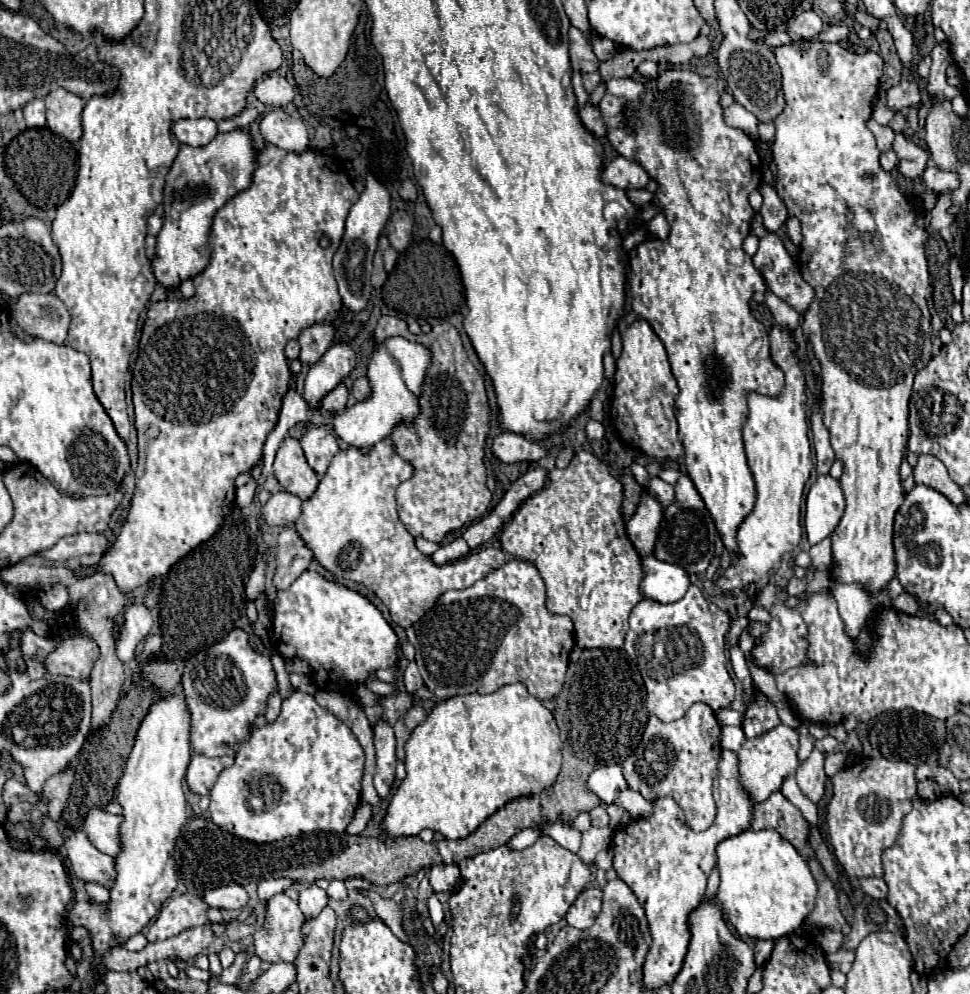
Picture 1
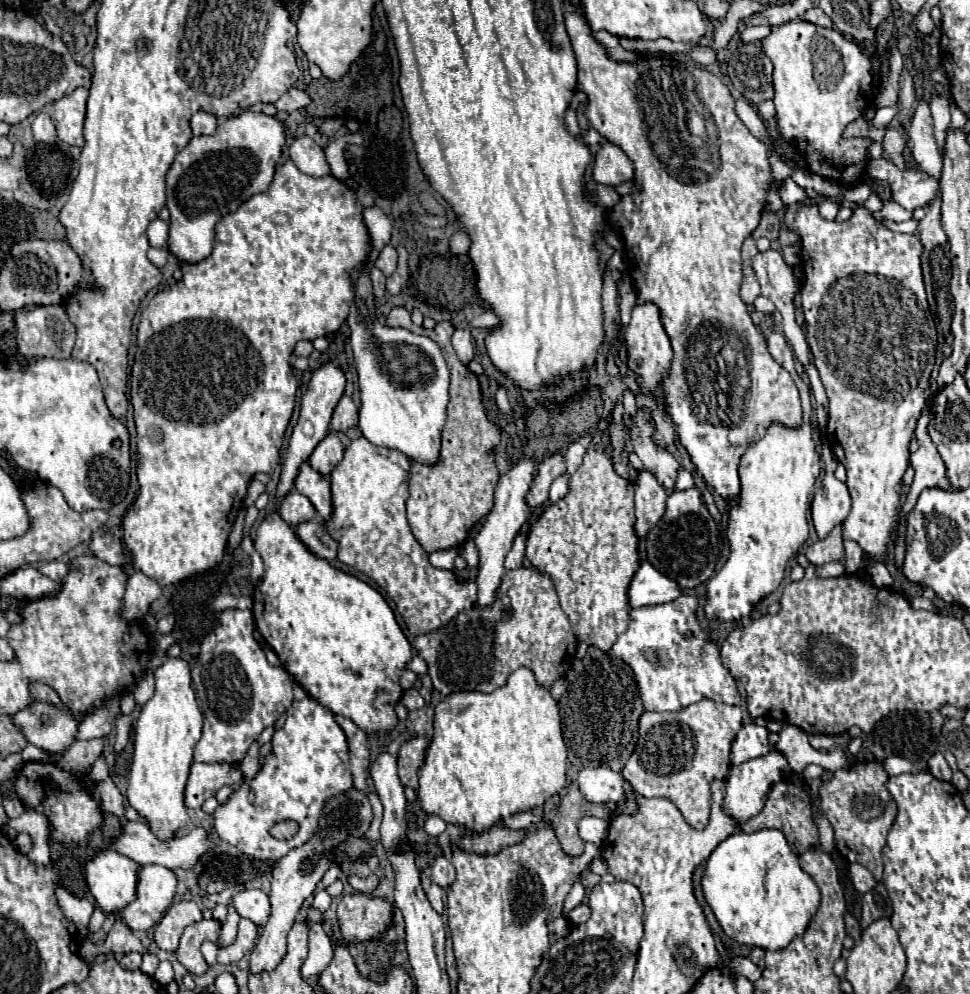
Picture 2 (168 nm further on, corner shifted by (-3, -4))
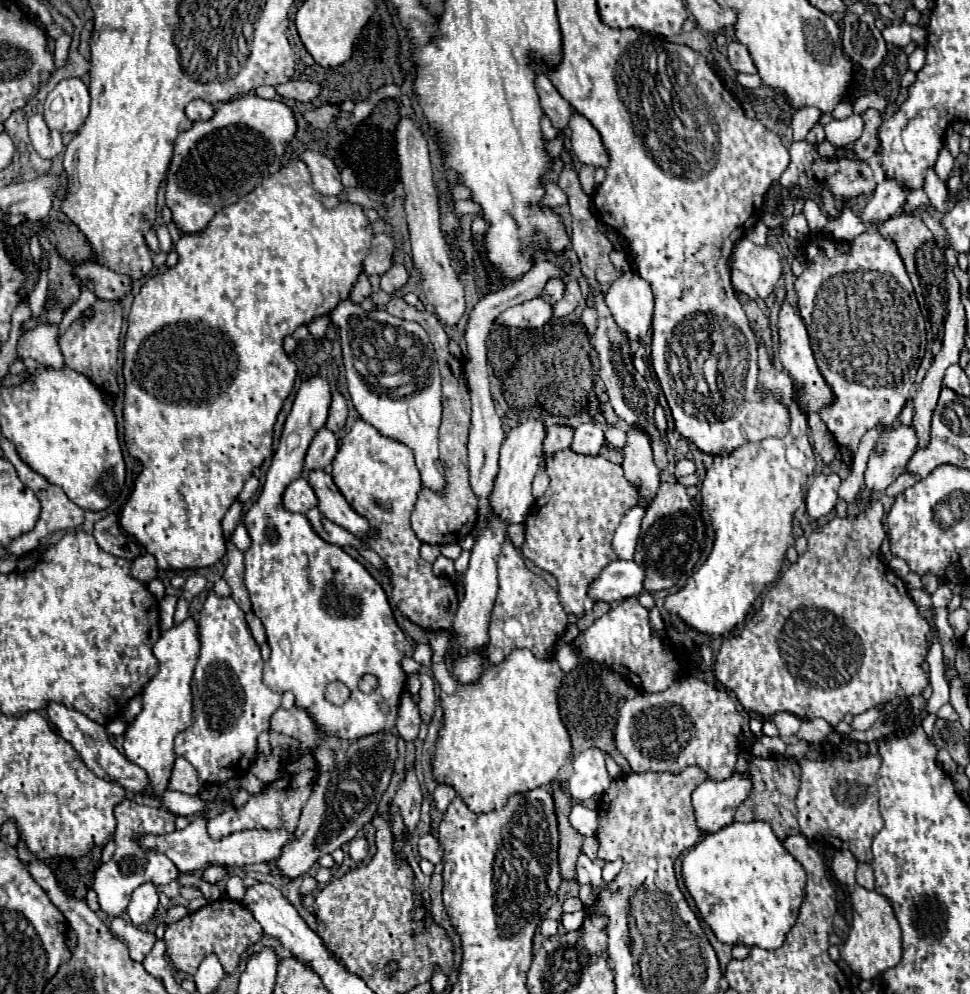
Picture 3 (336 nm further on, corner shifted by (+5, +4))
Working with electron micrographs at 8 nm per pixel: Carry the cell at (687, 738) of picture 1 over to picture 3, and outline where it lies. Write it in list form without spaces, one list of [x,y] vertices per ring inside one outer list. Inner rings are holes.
[[[680,678],[664,692],[638,692],[624,702],[618,714],[616,748],[624,754],[634,772],[680,772],[686,766],[698,766],[710,780],[726,780],[736,766],[742,724],[744,718],[726,690],[718,690],[698,678]]]

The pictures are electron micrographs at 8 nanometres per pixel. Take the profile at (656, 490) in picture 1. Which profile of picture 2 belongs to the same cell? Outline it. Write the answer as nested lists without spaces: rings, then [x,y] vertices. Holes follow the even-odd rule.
[[[638,410],[636,412],[636,430],[632,430],[632,444],[634,452],[644,464],[644,470],[652,472],[656,480],[660,480],[660,486],[672,494],[674,492],[674,482],[676,482],[676,472],[678,472],[678,462],[668,450],[658,450],[652,442],[652,432],[654,432],[654,422],[648,414],[648,410]]]

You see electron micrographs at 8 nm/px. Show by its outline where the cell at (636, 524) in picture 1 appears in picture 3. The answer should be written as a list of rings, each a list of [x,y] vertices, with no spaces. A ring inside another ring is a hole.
[[[636,424],[628,426],[626,432],[622,468],[626,478],[640,488],[640,504],[646,504],[656,496],[656,490],[660,486],[660,470],[654,464],[648,434],[640,432]]]

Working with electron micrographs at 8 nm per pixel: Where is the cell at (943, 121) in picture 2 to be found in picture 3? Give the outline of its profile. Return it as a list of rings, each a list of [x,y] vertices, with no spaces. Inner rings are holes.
[[[942,148],[942,150],[940,150],[940,156],[938,156],[938,160],[936,160],[936,166],[934,166],[938,178],[940,178],[942,182],[946,182],[948,176],[952,174],[952,168],[954,168],[954,158],[952,158],[952,154],[950,154],[946,148]]]

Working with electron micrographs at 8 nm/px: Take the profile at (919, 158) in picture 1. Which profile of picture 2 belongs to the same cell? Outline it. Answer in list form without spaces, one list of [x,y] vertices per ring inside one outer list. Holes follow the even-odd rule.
[[[888,130],[884,136],[884,158],[892,160],[900,170],[908,170],[908,164],[904,160],[904,148],[906,140],[898,130]]]

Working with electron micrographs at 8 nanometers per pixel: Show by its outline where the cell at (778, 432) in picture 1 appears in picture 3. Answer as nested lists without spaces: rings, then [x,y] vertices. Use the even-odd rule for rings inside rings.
[[[764,346],[758,348],[758,385],[760,392],[773,394],[790,412],[790,430],[782,440],[762,440],[758,444],[746,442],[744,448],[736,448],[736,452],[730,452],[728,456],[716,456],[712,466],[706,472],[706,478],[700,488],[702,502],[710,514],[712,528],[716,532],[714,546],[708,556],[708,560],[694,572],[686,586],[674,594],[668,594],[664,600],[664,608],[678,616],[686,626],[692,630],[698,630],[700,634],[720,638],[726,632],[732,632],[748,612],[752,610],[754,600],[762,594],[762,590],[778,578],[778,572],[782,568],[786,550],[794,544],[792,536],[792,518],[794,512],[804,504],[806,488],[814,477],[816,460],[814,450],[808,442],[808,426],[806,426],[806,414],[798,406],[794,382],[786,372],[780,372],[774,368],[768,352]]]

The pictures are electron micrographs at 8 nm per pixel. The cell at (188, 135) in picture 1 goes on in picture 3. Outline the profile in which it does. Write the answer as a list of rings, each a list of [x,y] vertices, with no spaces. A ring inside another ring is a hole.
[[[192,100],[186,106],[186,116],[194,122],[194,120],[210,120],[214,116],[214,108],[204,102],[204,100]]]

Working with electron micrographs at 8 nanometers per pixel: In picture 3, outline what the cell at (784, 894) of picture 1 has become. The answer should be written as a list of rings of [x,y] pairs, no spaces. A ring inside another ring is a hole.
[[[732,822],[714,834],[704,834],[682,860],[682,878],[708,928],[722,944],[776,950],[796,924],[804,900],[806,872],[788,854],[770,824]]]

